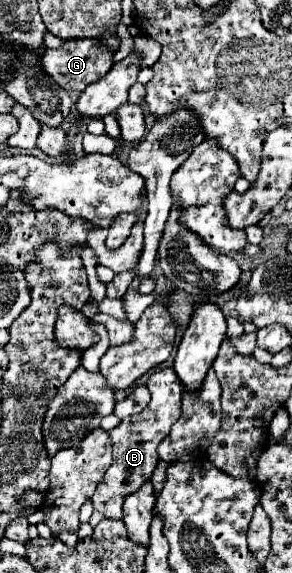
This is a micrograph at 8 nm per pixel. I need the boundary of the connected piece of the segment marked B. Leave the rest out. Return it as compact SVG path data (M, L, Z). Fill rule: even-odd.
M162 368L156 370L150 380L148 380L148 390L152 392L152 400L146 406L144 412L122 419L116 428L110 431L112 441L113 457L112 466L108 468L108 474L102 478L98 484L92 504L98 512L102 512L106 518L122 518L122 504L128 494L138 490L142 482L146 482L156 464L158 464L158 454L156 448L162 442L162 436L166 436L172 428L174 422L180 418L180 396L182 396L182 384L174 372L174 368Z

